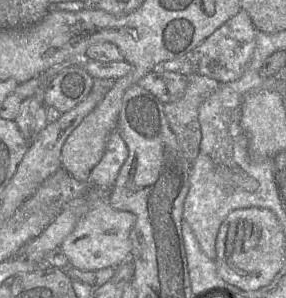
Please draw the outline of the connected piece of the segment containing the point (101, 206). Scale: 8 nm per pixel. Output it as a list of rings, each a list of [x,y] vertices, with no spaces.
[[[89,190],[86,194],[89,197],[89,209],[66,237],[61,248],[69,263],[78,269],[96,272],[106,267],[115,268],[131,255],[131,230],[135,215],[113,208],[107,194],[95,190]]]

